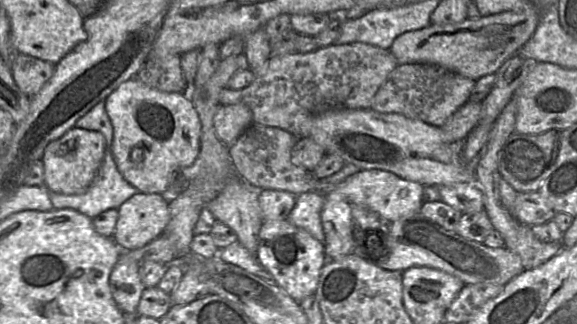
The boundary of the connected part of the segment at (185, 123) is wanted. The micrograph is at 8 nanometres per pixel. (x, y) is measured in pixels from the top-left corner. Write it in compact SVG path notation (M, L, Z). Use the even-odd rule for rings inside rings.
M138 79L122 83L104 101L113 126L112 155L118 171L138 192L162 194L179 170L192 165L200 152L201 122L194 105L185 94L162 92Z

